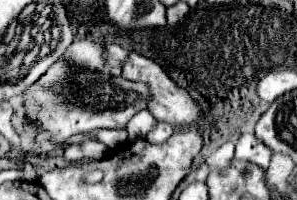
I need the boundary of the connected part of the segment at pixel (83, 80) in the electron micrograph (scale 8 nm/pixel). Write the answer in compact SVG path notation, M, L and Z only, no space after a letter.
M57 59L53 67L33 87L23 93L23 115L35 121L47 131L53 145L63 145L71 135L97 129L123 129L129 119L147 107L149 89L143 83L125 81L123 77L113 77L107 71L73 71L67 59Z

